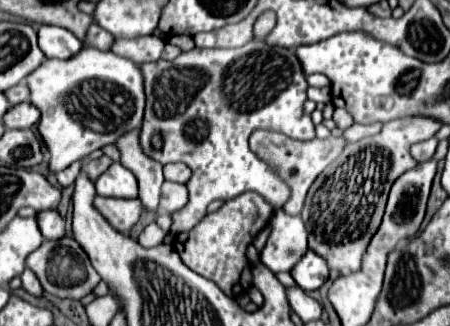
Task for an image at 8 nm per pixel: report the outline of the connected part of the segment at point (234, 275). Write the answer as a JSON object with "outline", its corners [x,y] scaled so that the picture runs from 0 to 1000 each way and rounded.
{"outline":[[[544,589],[509,620],[500,620],[482,650],[460,656],[416,724],[393,724],[389,767],[398,773],[411,816],[429,834],[469,853],[504,902],[522,908],[522,877],[536,871],[536,840],[553,810],[553,877],[562,877],[558,804],[549,791],[549,755],[562,742],[567,718],[598,681],[607,632],[571,589]]]}

